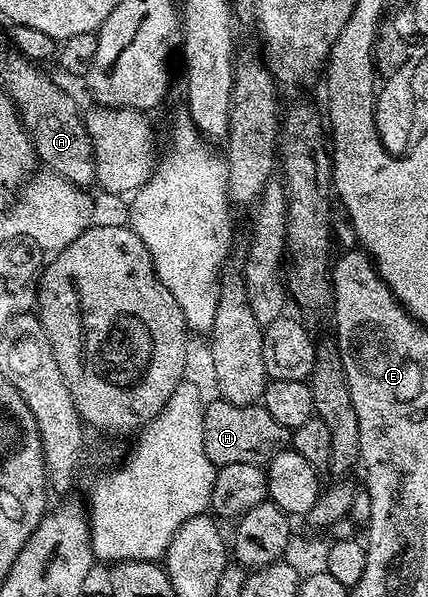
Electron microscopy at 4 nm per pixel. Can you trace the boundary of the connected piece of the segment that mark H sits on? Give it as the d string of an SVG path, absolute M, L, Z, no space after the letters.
M222 400L208 401L205 412L205 456L215 467L229 464L253 464L266 467L282 450L288 449L289 431L277 424L261 404L238 406Z

